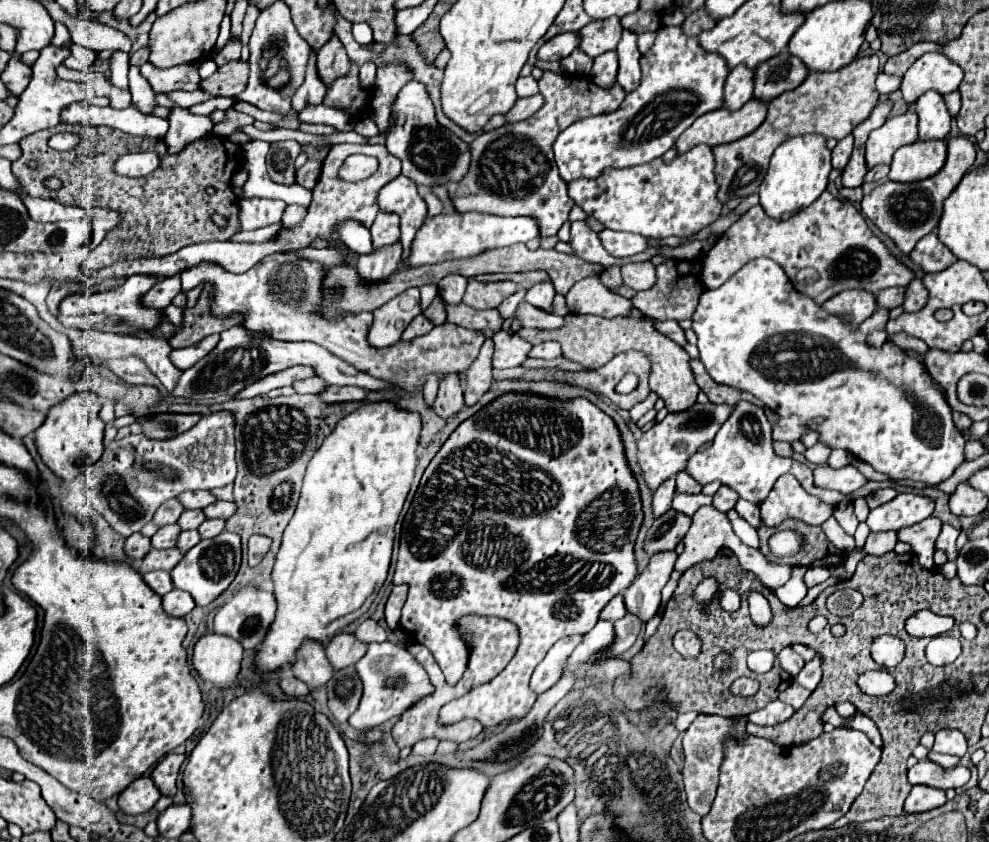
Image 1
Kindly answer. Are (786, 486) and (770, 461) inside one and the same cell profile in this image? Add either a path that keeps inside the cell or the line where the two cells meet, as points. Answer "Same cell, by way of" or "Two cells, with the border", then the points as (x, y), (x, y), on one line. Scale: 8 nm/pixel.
Two cells, with the border (760, 506), (769, 496), (779, 477), (791, 474), (797, 478), (801, 487), (809, 495), (818, 497), (823, 503), (834, 508)

